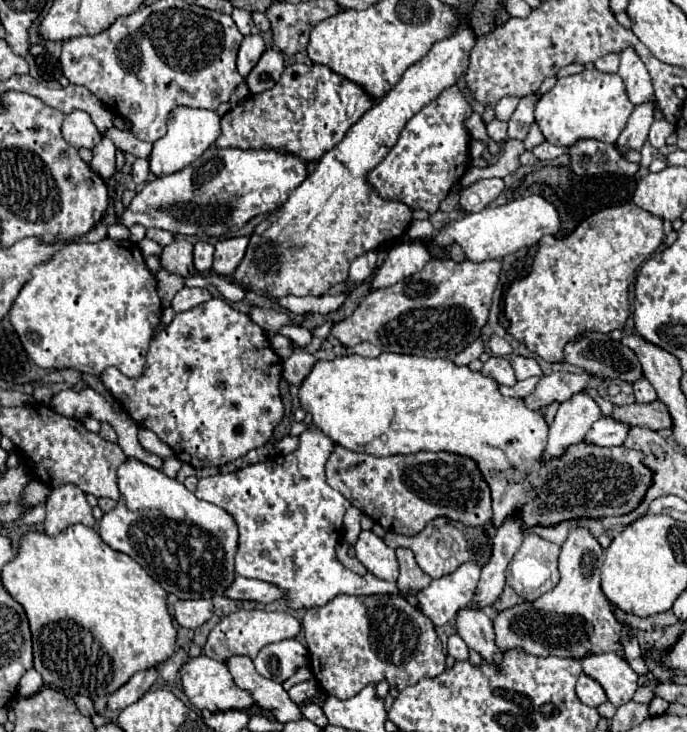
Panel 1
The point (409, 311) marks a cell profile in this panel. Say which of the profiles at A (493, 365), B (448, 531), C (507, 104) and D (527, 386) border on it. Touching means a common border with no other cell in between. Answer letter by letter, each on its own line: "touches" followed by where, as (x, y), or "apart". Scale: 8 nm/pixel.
A: apart
B: apart
C: apart
D: apart

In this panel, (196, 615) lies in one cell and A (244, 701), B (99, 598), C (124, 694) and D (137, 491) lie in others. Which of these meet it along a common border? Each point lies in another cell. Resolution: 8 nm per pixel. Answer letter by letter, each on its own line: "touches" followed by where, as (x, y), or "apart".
A: apart
B: touches (172, 618)
C: apart
D: touches (195, 599)

